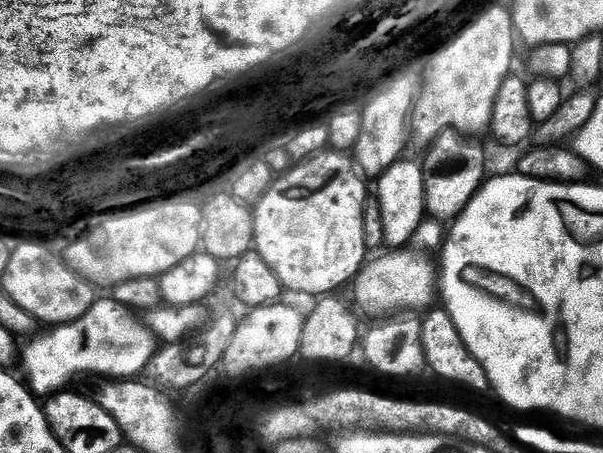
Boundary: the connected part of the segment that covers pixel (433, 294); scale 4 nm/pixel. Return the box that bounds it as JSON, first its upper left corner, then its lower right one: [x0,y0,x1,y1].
[353,248,437,316]

